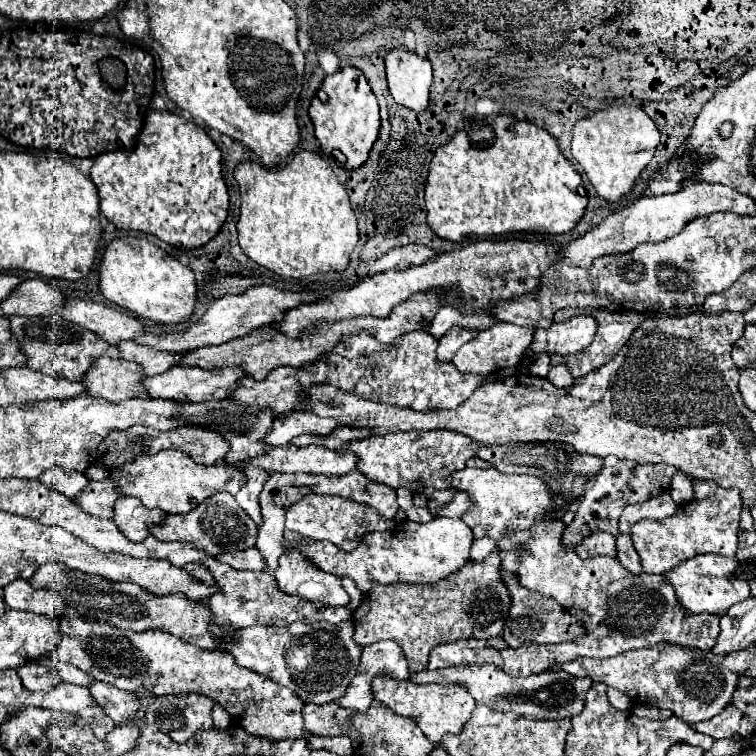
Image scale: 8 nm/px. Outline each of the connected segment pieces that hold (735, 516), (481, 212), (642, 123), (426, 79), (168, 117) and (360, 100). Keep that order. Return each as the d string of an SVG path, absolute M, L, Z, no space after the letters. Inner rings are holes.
M714 488L708 500L690 502L678 506L676 514L666 520L640 520L632 526L630 536L634 548L642 560L642 568L648 574L664 574L676 564L694 558L698 554L722 554L734 556L738 550L738 522L742 506L738 490Z
M498 114L498 116L474 116L470 120L466 120L466 126L462 130L458 130L454 134L454 138L440 146L434 152L434 158L430 162L430 170L428 170L428 180L426 180L425 188L425 205L428 210L428 226L432 228L432 232L444 240L450 242L460 242L466 236L476 236L476 238L486 238L486 236L510 236L510 234L566 234L570 232L582 218L586 204L588 204L588 196L582 188L582 178L580 174L574 170L574 166L562 156L556 140L542 128L538 128L536 124L530 124L526 120L516 120L514 116L506 116L506 114Z
M610 106L574 126L572 156L584 168L598 196L608 202L618 202L632 190L644 168L650 164L658 144L660 132L644 110L638 106Z
M396 48L386 54L386 76L392 98L414 110L422 112L430 104L432 66L426 58L420 58L406 48Z
M150 110L132 150L94 158L90 178L98 188L100 212L120 230L152 234L184 250L208 244L228 216L228 190L222 180L220 150L204 128L184 116Z
M342 68L334 76L324 78L312 100L310 118L314 122L314 134L326 156L340 150L346 156L346 162L340 164L344 170L356 170L366 164L368 154L380 134L380 116L376 96L358 68Z

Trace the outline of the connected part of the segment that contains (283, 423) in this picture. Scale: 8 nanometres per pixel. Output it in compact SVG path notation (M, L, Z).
M288 412L274 420L270 434L264 438L264 444L286 446L296 436L328 434L334 430L334 426L336 426L336 422L332 418L320 418L310 412Z

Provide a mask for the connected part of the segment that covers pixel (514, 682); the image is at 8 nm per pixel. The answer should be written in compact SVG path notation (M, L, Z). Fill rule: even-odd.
M492 664L484 666L450 666L442 670L422 670L410 674L414 684L462 684L478 704L488 704L496 712L512 712L528 720L554 720L572 718L584 710L586 692L592 688L592 680L576 678L568 672L540 672L526 678L512 678L506 672L496 670Z

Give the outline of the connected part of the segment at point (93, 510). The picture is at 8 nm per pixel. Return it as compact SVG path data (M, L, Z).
M110 480L102 482L90 482L84 492L80 492L74 500L88 512L90 516L100 516L104 520L112 518L112 506L120 498L118 492L114 492L114 486Z

